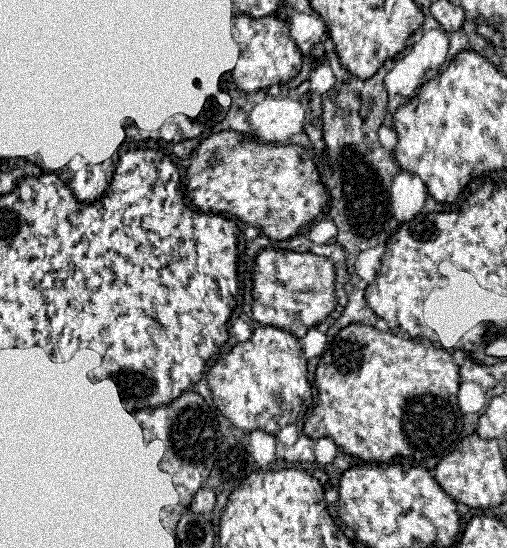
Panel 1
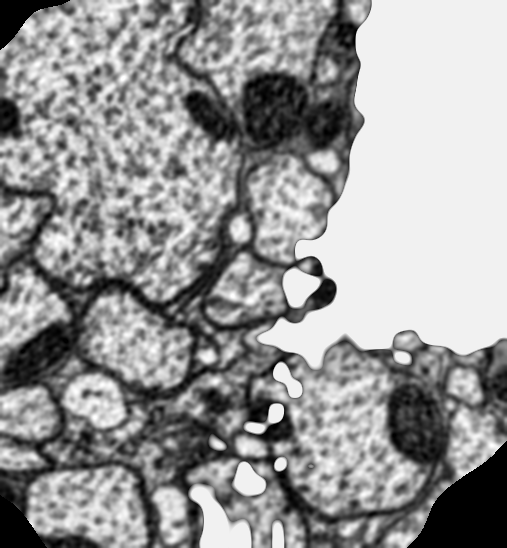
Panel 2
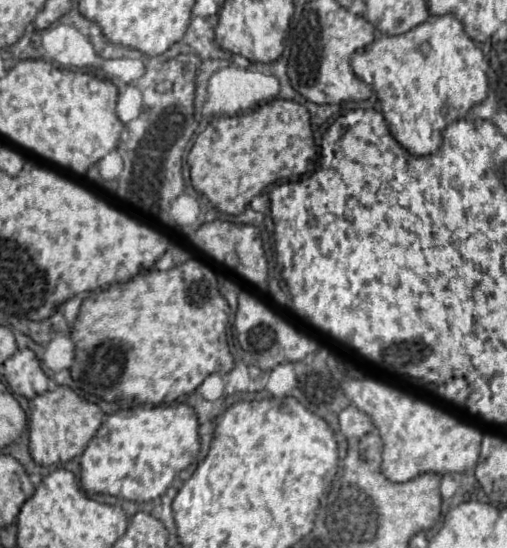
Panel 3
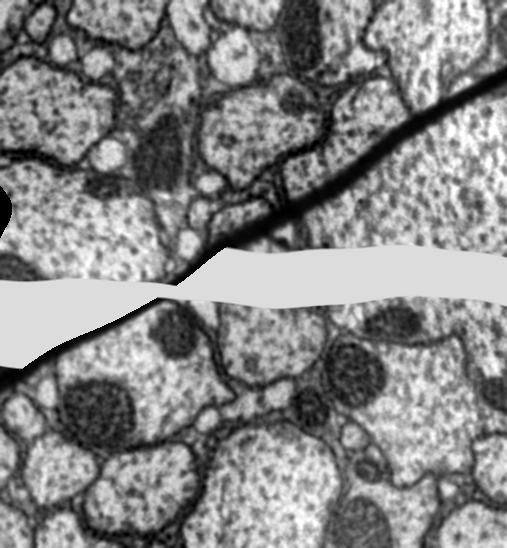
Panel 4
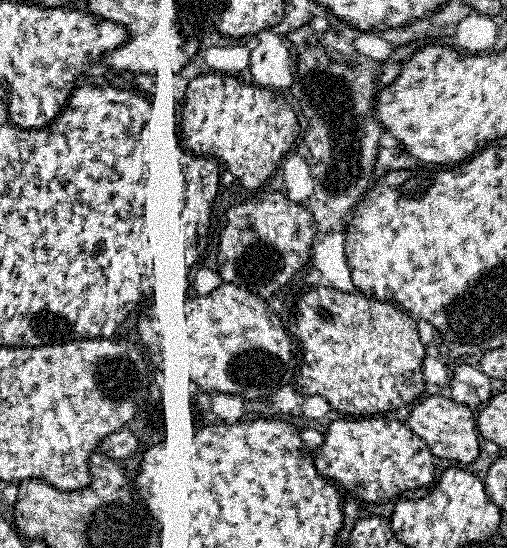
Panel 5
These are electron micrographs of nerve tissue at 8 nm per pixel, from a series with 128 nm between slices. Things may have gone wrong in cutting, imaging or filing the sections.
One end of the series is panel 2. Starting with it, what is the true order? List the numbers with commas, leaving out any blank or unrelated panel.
2, 4, 1, 3, 5

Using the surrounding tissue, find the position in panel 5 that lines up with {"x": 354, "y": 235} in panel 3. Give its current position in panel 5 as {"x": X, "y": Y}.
{"x": 110, "y": 213}

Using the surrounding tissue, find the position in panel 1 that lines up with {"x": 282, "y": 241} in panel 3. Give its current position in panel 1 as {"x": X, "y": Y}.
{"x": 226, "y": 268}

